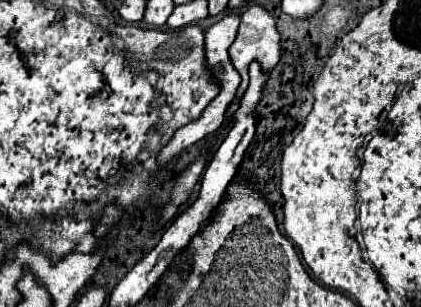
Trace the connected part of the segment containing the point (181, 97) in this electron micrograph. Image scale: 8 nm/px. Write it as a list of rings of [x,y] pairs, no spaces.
[[[127,25],[127,27],[109,27],[109,31],[119,39],[123,39],[133,53],[139,53],[141,61],[147,61],[151,69],[157,69],[161,73],[157,89],[165,95],[167,103],[173,107],[173,119],[163,123],[159,131],[161,135],[159,147],[163,149],[171,141],[175,129],[201,117],[207,103],[215,99],[221,91],[221,85],[217,85],[217,77],[213,77],[213,73],[209,73],[205,65],[205,39],[203,39],[205,31],[199,25],[189,25],[175,31],[161,31],[147,27],[141,29],[137,25]]]

